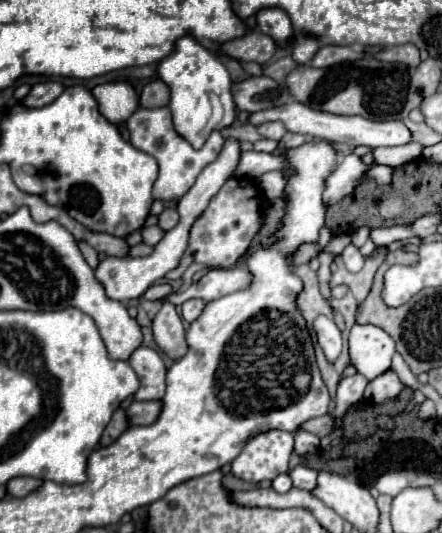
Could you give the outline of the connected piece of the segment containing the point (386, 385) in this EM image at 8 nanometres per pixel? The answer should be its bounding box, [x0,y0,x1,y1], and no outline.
[364,368,404,404]

